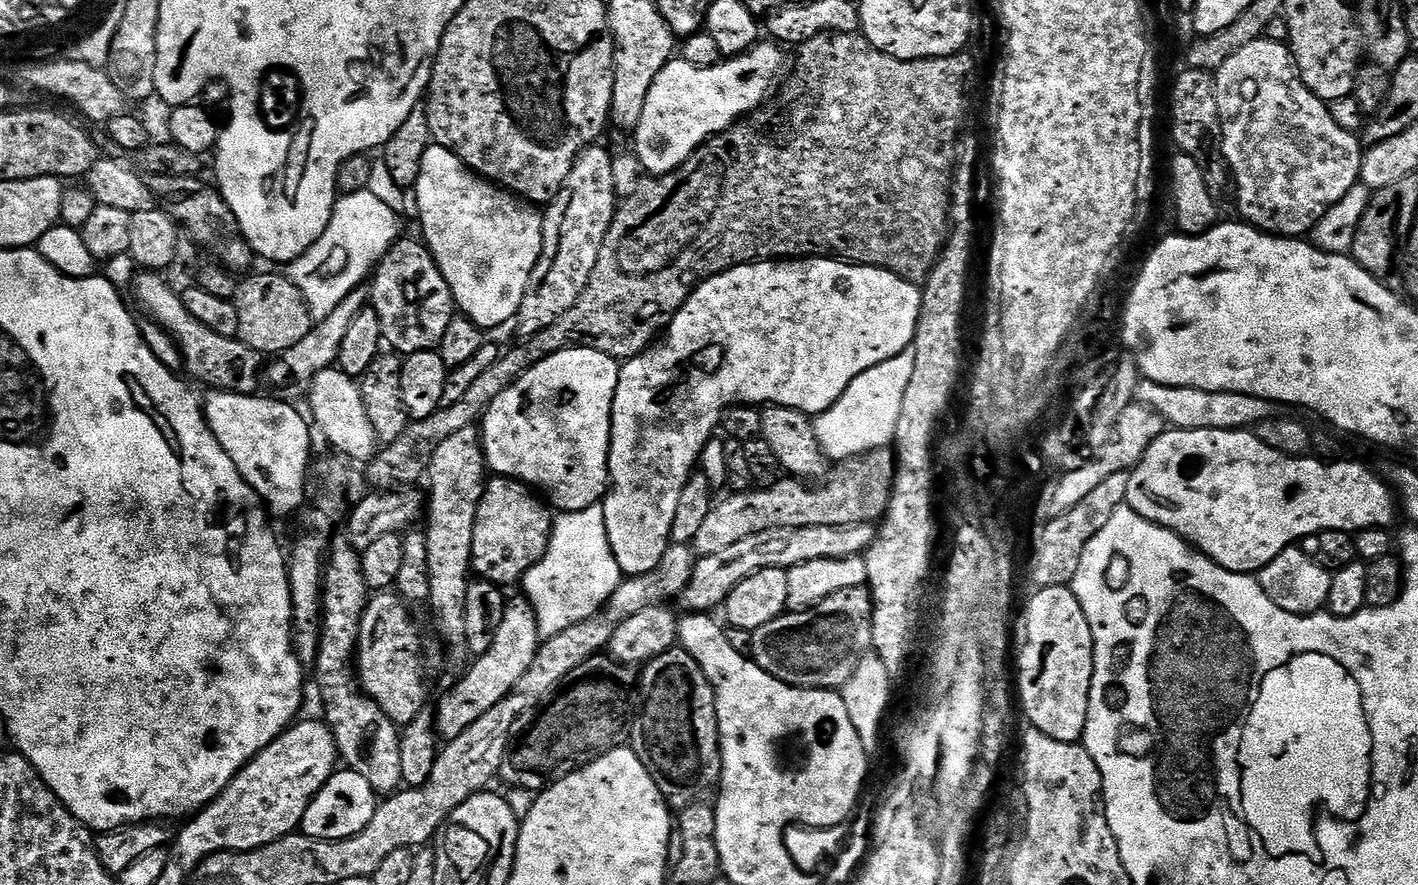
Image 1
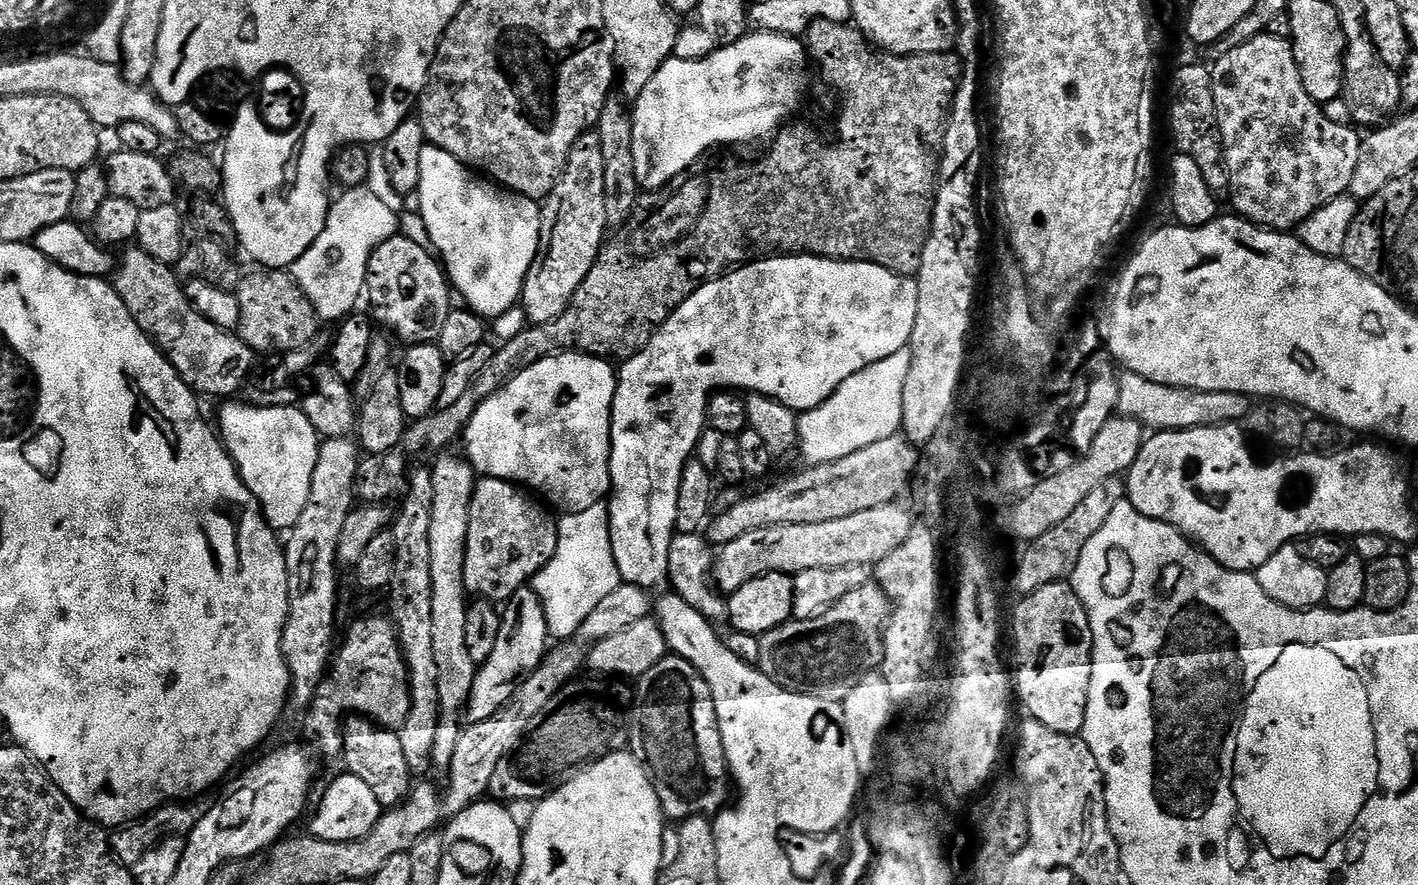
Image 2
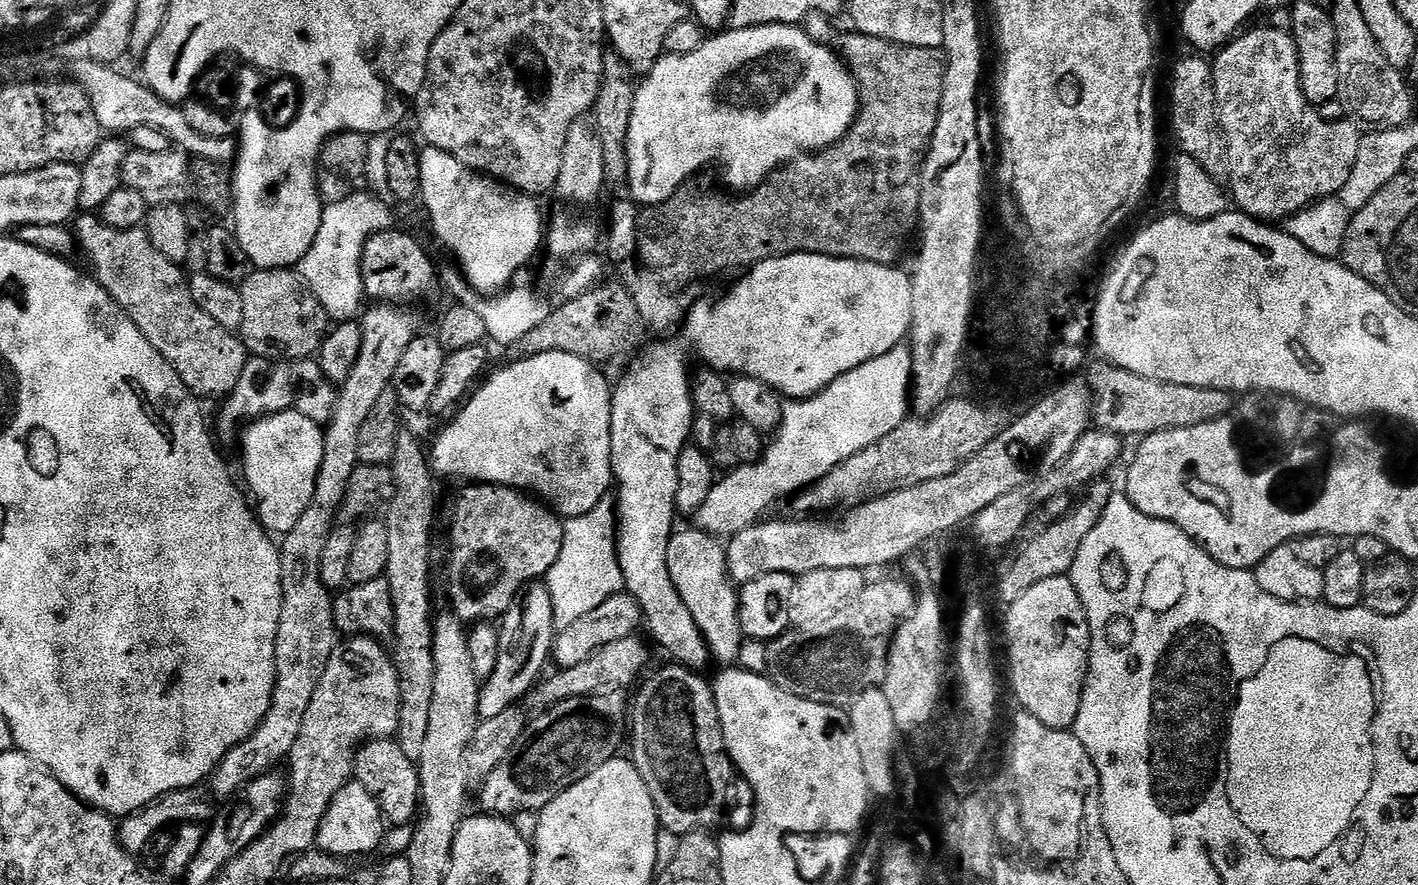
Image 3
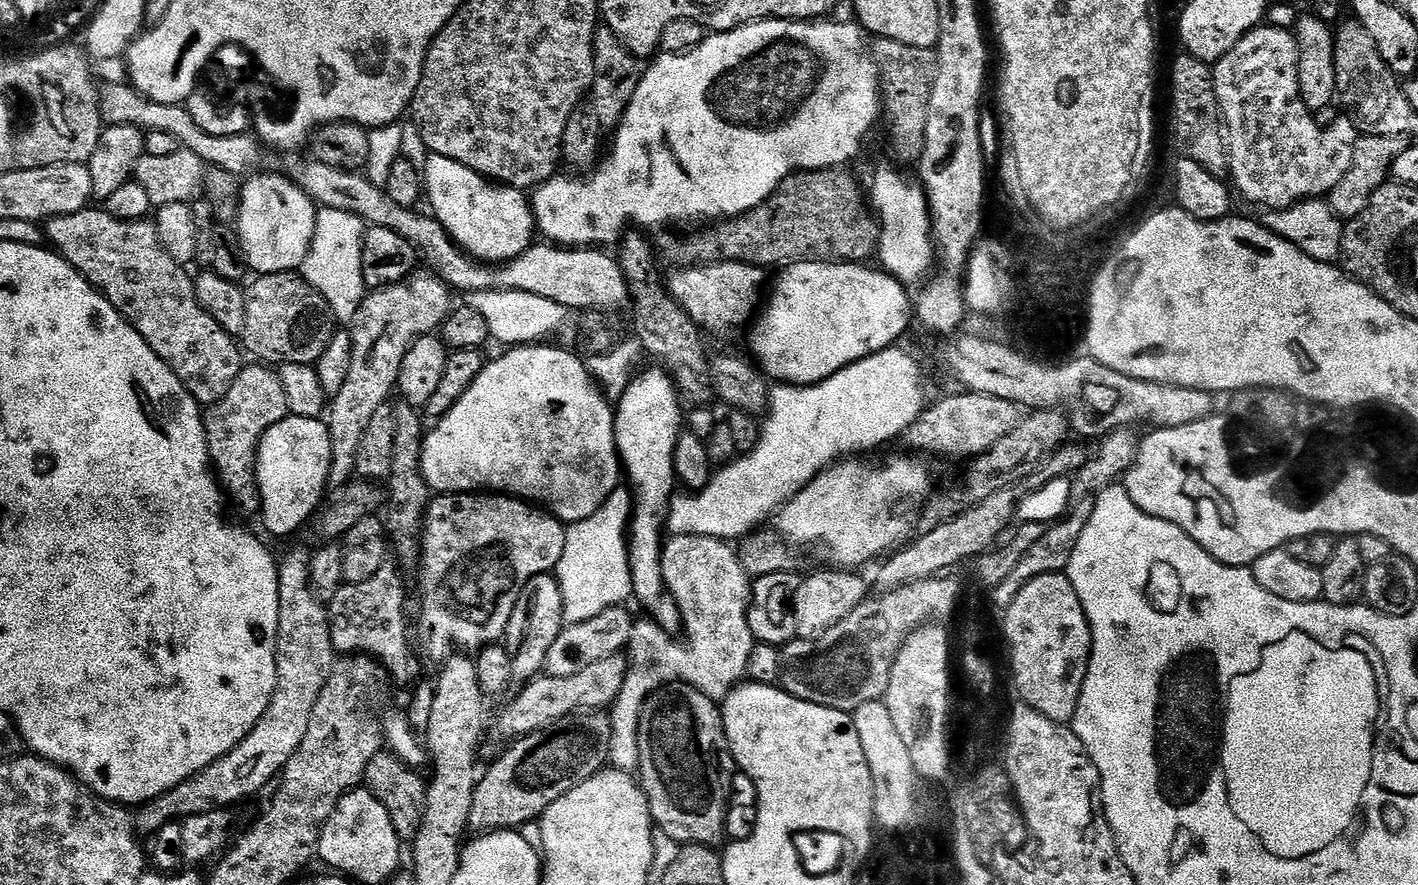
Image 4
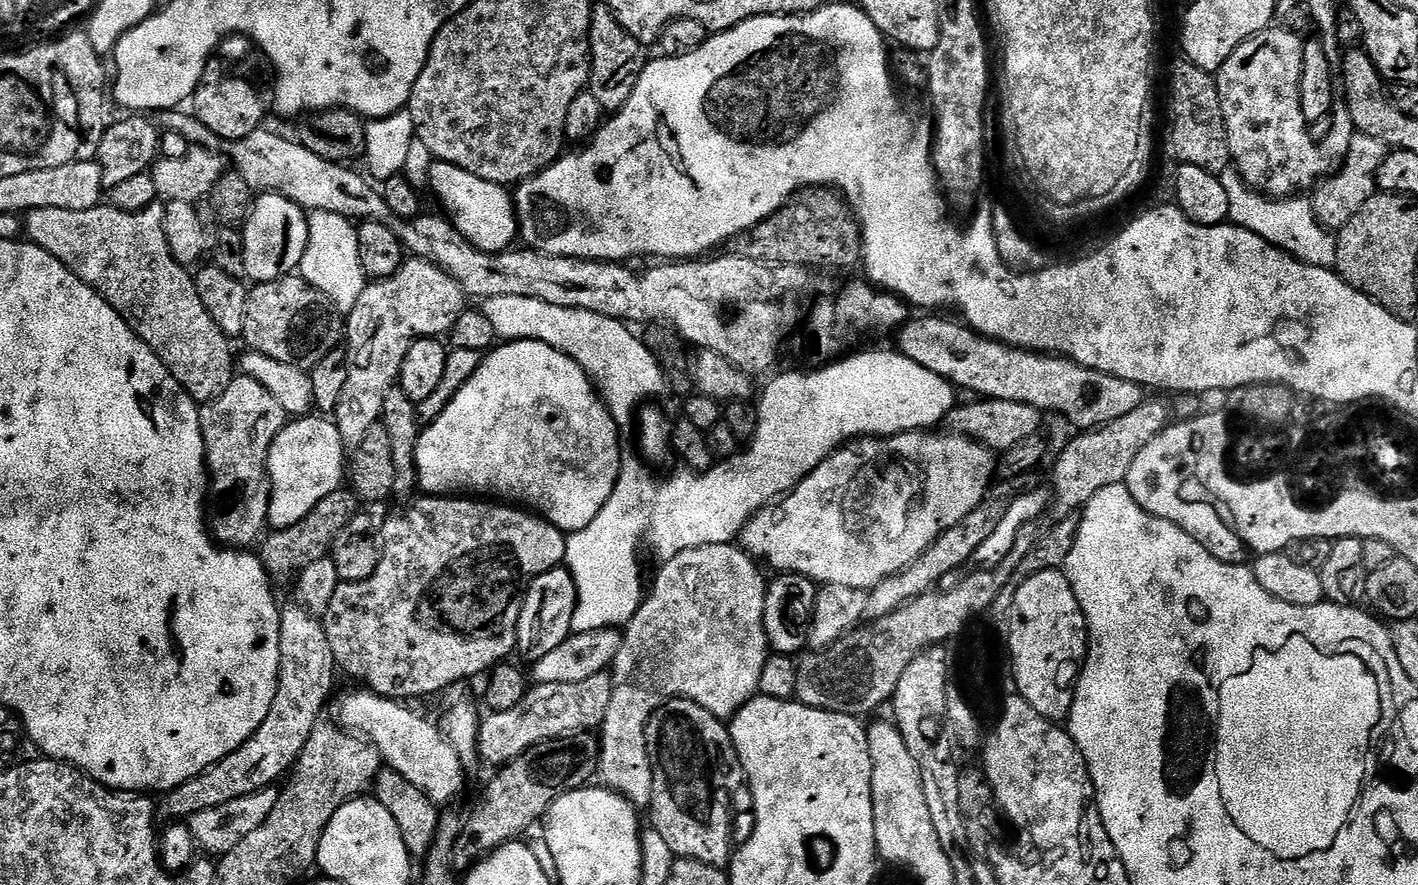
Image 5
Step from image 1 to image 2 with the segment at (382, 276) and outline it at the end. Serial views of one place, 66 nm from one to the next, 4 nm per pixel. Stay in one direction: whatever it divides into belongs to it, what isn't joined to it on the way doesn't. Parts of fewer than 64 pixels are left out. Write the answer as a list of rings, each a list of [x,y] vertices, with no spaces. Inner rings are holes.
[[[404,235],[391,236],[389,240],[376,247],[374,254],[370,254],[370,262],[364,279],[366,300],[372,303],[373,310],[371,311],[374,313],[375,323],[379,327],[381,324],[382,327],[389,328],[404,343],[404,346],[430,344],[440,339],[442,326],[454,307],[453,293],[450,291],[450,281],[441,261],[423,243],[420,245],[418,241]]]

